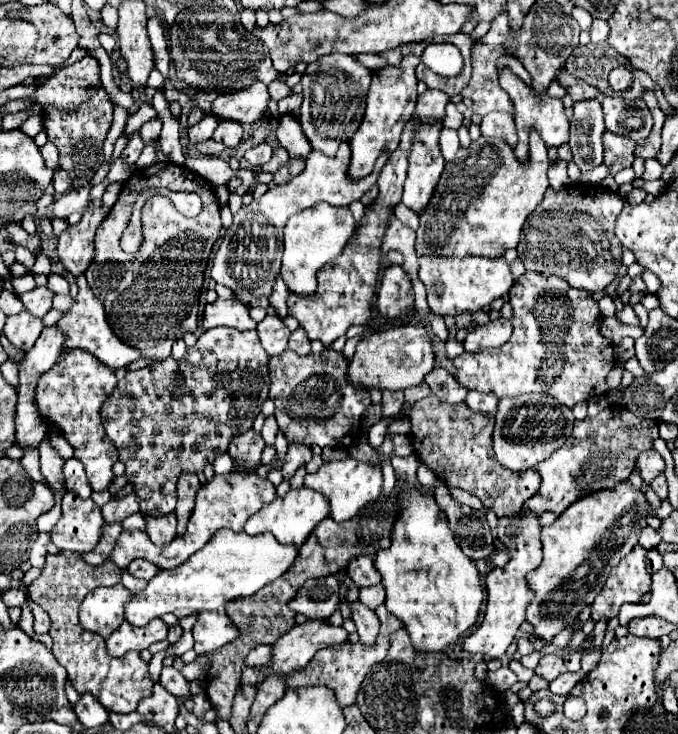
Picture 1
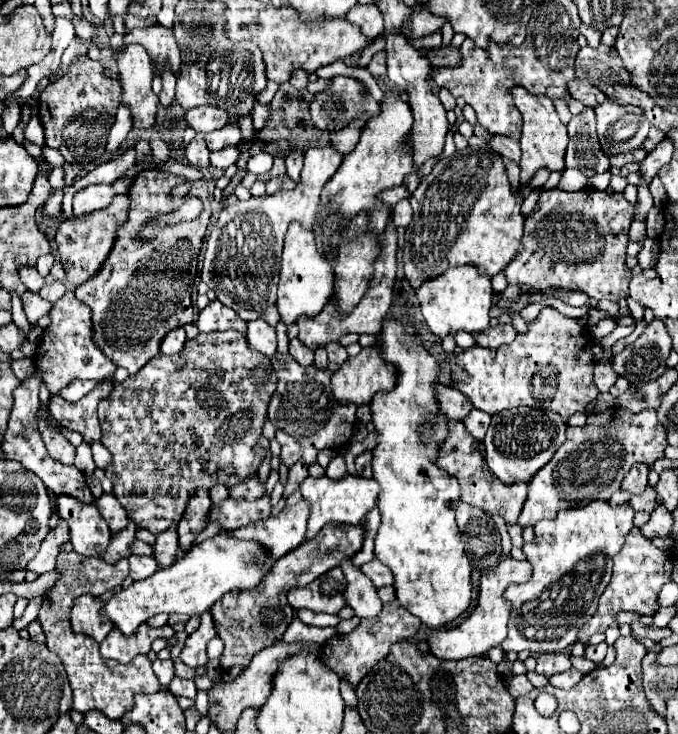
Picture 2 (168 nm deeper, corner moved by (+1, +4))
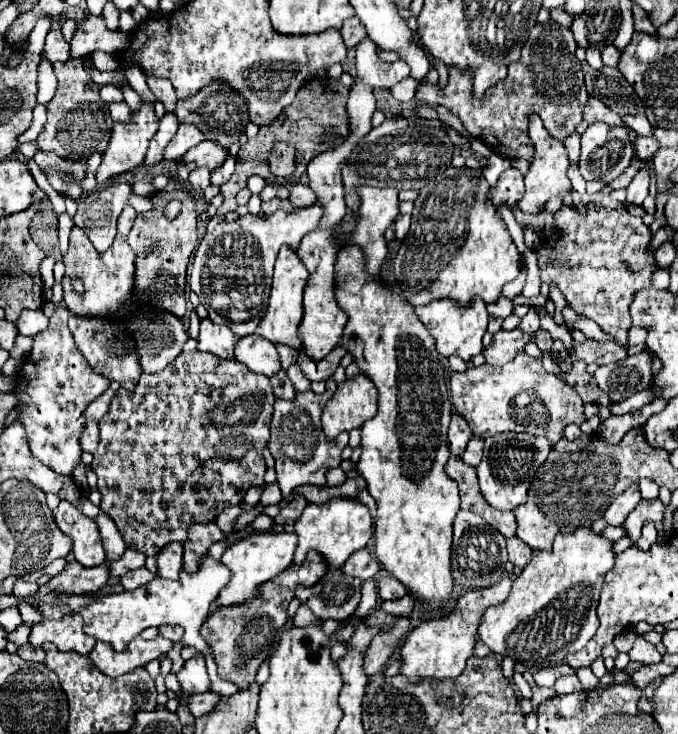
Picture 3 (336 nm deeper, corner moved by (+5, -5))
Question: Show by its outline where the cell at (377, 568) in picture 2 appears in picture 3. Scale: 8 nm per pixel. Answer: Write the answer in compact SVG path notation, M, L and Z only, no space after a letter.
M393 576L379 578L379 596L383 600L399 600L407 594L407 588Z

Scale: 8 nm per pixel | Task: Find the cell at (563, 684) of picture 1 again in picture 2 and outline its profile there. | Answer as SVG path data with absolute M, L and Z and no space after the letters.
M569 669L569 671L563 671L563 673L557 673L557 675L553 675L551 679L549 679L549 685L553 685L553 687L559 687L559 689L571 689L573 685L577 685L579 681L581 681L581 673L577 671L577 669Z

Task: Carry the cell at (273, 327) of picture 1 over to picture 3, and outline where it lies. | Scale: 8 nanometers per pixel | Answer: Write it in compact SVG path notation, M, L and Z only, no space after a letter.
M251 334L237 342L235 360L245 364L255 374L263 374L269 378L281 370L281 362L275 346L271 346L271 342L259 338L257 334Z

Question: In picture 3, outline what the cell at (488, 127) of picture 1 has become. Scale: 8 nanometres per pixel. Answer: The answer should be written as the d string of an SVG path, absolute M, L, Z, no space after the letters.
M517 168L505 170L497 180L497 184L489 190L487 202L491 202L495 208L499 208L501 204L517 206L517 202L523 198L523 190L525 190L523 174Z

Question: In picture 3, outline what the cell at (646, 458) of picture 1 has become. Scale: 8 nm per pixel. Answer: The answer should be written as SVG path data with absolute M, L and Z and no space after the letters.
M635 484L635 486L629 486L629 488L627 488L623 494L619 494L619 496L611 502L611 506L605 510L605 514L603 514L605 522L607 522L609 526L619 526L619 524L623 524L625 518L627 518L627 514L629 514L639 502L641 502L639 486L637 486L637 484Z

